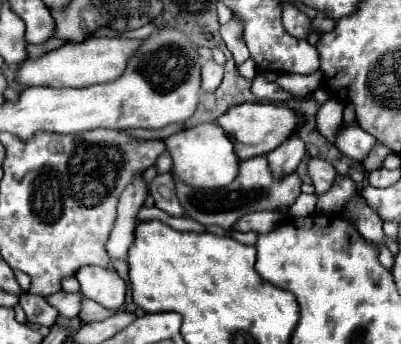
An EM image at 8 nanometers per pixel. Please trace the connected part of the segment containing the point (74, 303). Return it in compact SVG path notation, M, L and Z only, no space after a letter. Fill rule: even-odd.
M59 291L57 295L47 297L47 301L65 317L77 317L81 311L81 293L67 293L67 291Z

